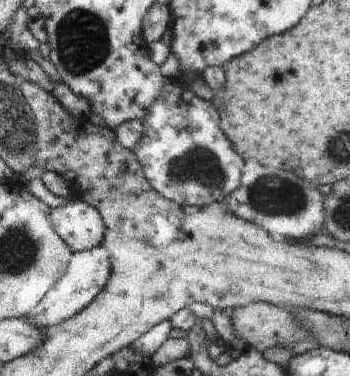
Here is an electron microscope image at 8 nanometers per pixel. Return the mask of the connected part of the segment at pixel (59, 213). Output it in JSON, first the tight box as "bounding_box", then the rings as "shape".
{"bounding_box":[50,198,108,252],"shape":[[[86,198],[75,199],[64,206],[55,208],[50,213],[50,222],[53,229],[71,246],[75,252],[95,249],[104,244],[108,230],[102,211],[91,205]]]}

